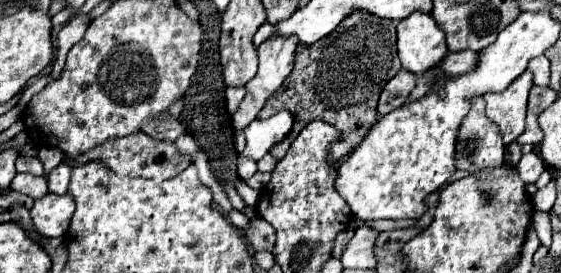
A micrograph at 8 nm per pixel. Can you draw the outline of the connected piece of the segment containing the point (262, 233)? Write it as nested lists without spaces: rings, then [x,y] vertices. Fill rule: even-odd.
[[[253,217],[249,229],[245,229],[245,237],[249,241],[249,245],[255,251],[271,251],[273,243],[275,243],[275,231],[269,223],[265,223],[265,219],[261,217]]]

